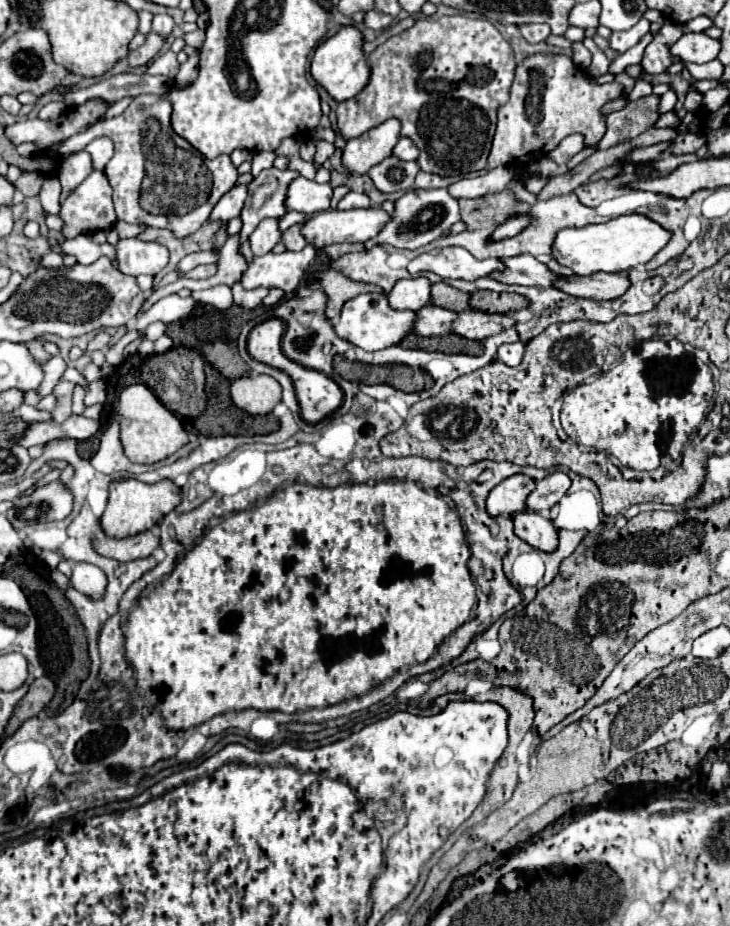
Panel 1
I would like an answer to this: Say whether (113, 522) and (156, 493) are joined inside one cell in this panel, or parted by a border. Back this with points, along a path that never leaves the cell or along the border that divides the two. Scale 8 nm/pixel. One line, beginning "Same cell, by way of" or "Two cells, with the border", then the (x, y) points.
Same cell, by way of (136, 510)

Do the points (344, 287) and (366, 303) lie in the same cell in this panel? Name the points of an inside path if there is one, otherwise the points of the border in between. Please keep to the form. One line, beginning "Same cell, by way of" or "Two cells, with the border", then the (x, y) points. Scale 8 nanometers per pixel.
Two cells, with the border (333, 323), (336, 323), (336, 320), (338, 320), (339, 315), (342, 313), (342, 308), (348, 300), (354, 299), (360, 294), (384, 293)

